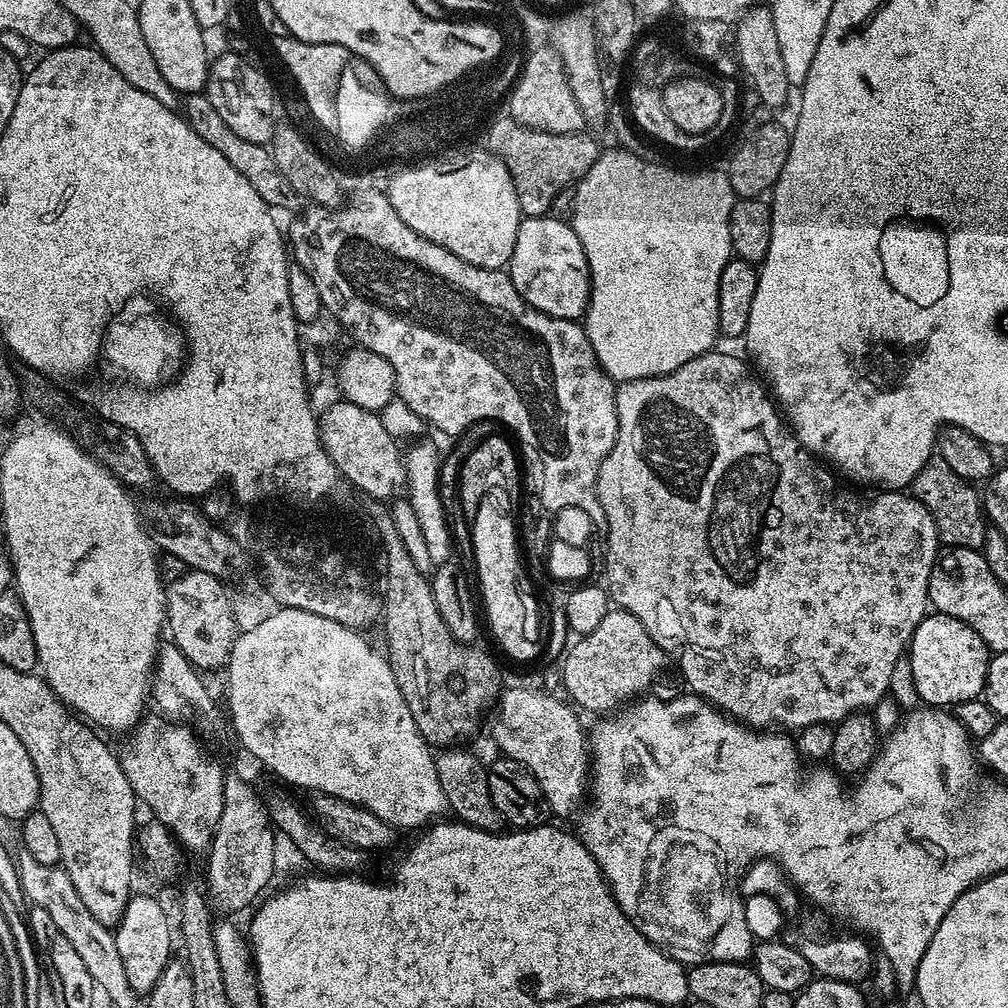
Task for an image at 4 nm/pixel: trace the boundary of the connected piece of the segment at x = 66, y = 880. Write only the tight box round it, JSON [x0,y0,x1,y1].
[18,854,132,998]

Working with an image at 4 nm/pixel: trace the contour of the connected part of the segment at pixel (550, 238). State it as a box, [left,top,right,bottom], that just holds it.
[506,214,592,321]

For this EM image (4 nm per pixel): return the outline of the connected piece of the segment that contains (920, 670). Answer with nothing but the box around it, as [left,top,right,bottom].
[908,611,990,706]

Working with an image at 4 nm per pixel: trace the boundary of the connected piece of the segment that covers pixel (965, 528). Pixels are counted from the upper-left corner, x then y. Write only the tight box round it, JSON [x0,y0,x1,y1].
[910,454,989,550]

